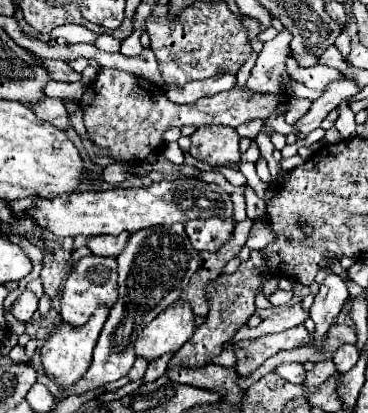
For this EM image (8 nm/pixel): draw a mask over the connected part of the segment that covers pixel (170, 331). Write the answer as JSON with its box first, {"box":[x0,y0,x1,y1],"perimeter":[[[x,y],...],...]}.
{"box":[135,301,195,363],"perimeter":[[[177,301],[177,305],[171,305],[157,315],[135,341],[135,355],[137,359],[145,359],[147,363],[153,363],[165,353],[177,353],[183,343],[193,335],[195,323],[193,323],[193,311],[187,303]]]}

